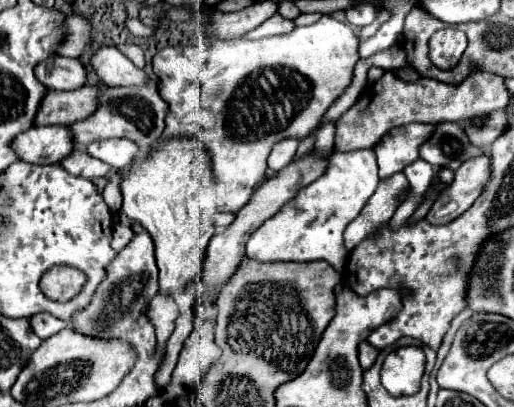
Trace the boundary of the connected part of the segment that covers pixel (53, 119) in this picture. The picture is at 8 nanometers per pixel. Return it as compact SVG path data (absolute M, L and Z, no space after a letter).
M80 87L74 91L48 91L38 107L34 125L70 125L86 119L96 105L98 87Z

